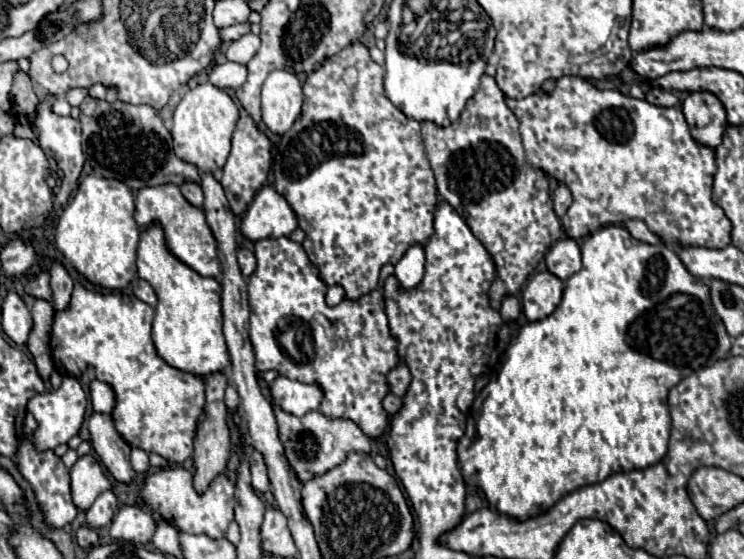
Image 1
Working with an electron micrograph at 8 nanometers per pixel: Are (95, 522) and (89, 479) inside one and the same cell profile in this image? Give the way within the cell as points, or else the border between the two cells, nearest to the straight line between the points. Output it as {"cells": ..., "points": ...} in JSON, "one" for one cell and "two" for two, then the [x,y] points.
{"cells":"two","points":[[85,511],[88,510],[90,506],[92,506],[92,504],[96,501],[96,498],[98,498],[98,496],[100,496],[102,492],[111,490]]}

